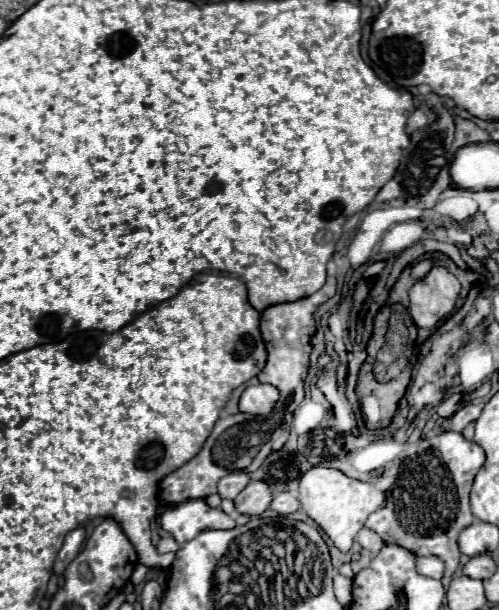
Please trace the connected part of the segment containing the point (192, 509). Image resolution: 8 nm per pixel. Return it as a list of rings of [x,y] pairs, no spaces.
[[[203,499],[183,501],[179,505],[167,507],[159,517],[160,526],[173,535],[173,539],[183,545],[205,529],[233,529],[237,523],[229,515],[235,513],[233,501],[223,499],[221,509],[211,509]]]

